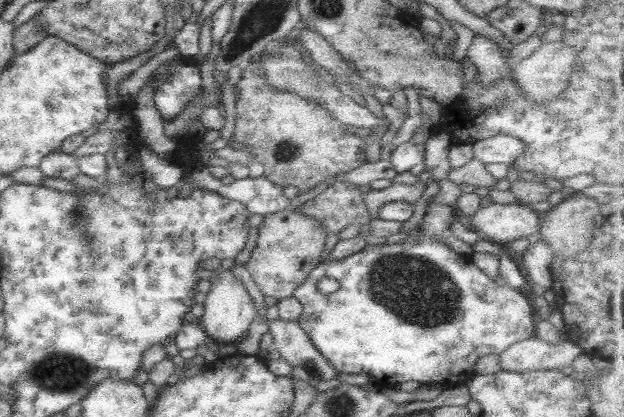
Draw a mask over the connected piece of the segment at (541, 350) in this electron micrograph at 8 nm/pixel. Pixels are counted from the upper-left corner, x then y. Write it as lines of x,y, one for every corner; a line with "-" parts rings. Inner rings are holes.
536,336
511,343
503,353
497,355
500,371
525,373
535,370
556,370
568,367
582,353
571,341
548,343

